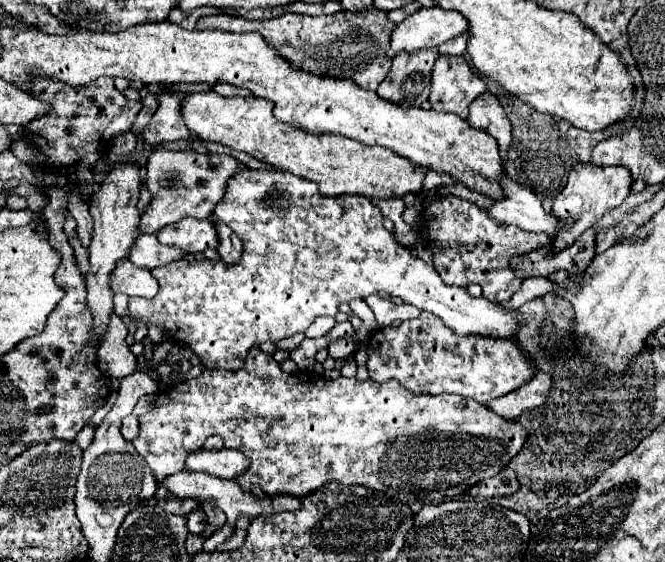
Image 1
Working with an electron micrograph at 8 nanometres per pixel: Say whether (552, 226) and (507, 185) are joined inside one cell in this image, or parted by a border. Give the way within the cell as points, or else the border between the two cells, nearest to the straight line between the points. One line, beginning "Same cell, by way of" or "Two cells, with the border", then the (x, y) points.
Same cell, by way of (539, 215)

